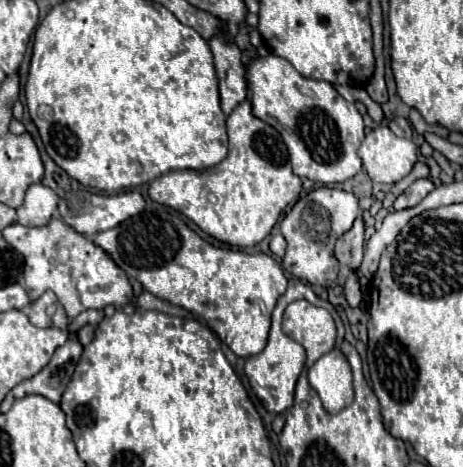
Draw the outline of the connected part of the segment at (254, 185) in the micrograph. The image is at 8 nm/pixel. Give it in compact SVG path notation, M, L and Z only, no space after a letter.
M249 99L239 103L233 109L233 113L229 115L227 135L229 135L229 155L221 163L217 163L215 167L209 167L209 169L203 169L203 171L191 171L191 169L189 171L169 171L169 173L157 177L149 185L149 197L161 205L169 205L169 207L181 211L185 217L195 221L199 225L199 229L203 229L205 233L213 235L215 239L219 239L223 243L237 245L237 247L251 247L251 245L257 245L259 241L263 241L271 233L271 229L277 223L283 209L287 205L293 205L299 199L303 183L291 171L289 153L287 153L287 147L285 147L281 135L277 133L277 129L273 129L271 125L267 125L265 121L261 121L253 115Z

